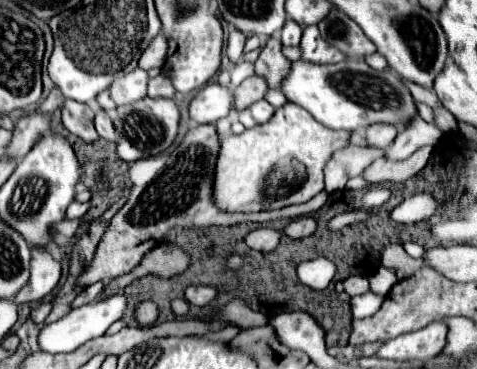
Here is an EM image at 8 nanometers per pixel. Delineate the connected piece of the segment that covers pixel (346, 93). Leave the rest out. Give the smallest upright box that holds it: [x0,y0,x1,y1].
[281,58,417,132]

